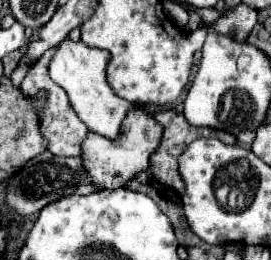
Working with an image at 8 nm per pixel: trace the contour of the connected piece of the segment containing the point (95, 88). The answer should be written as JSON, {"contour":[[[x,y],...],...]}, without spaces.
{"contour":[[[61,41],[59,49],[57,49],[57,53],[55,53],[55,57],[51,59],[51,65],[49,65],[51,79],[67,91],[69,101],[71,101],[77,117],[89,127],[89,131],[93,131],[97,135],[103,135],[107,139],[117,139],[121,135],[123,117],[125,117],[125,113],[129,113],[129,109],[141,109],[145,113],[152,114],[160,110],[174,109],[184,102],[191,86],[191,82],[187,83],[179,99],[171,105],[157,107],[150,103],[147,103],[147,105],[145,103],[131,103],[131,101],[125,101],[123,97],[117,97],[117,93],[113,93],[109,81],[107,81],[107,63],[109,63],[109,53],[105,53],[101,49],[89,49],[81,41],[79,43]]]}

